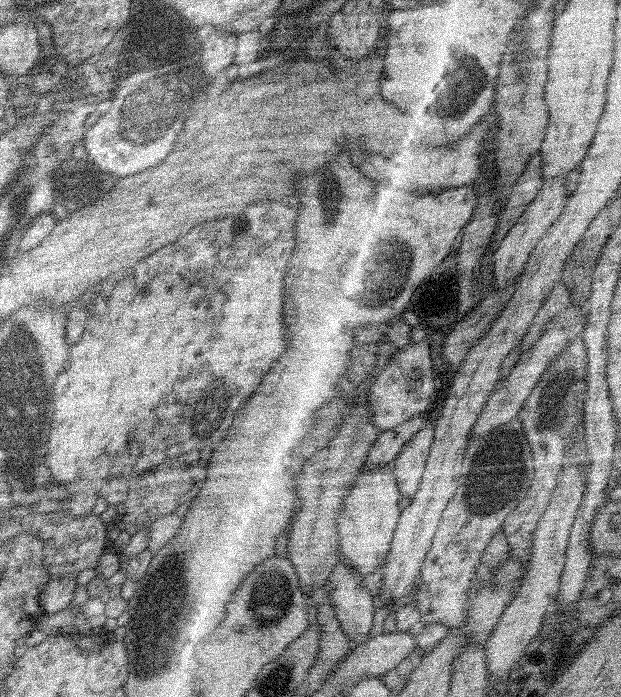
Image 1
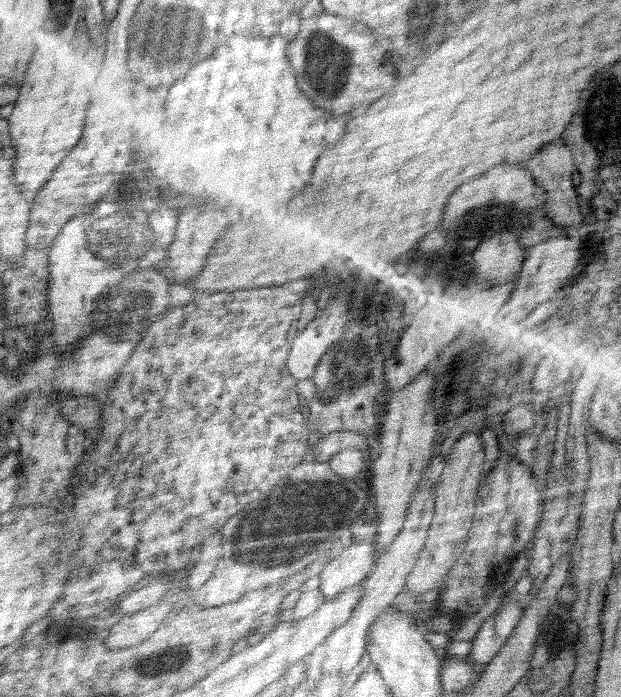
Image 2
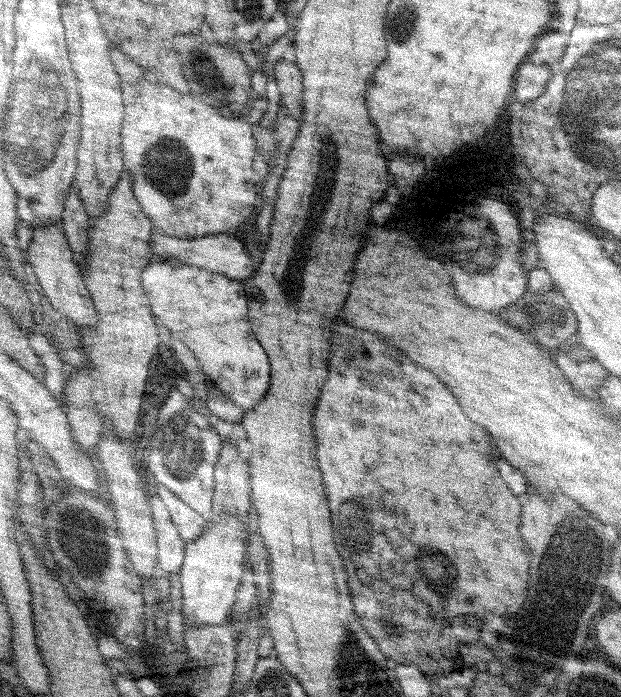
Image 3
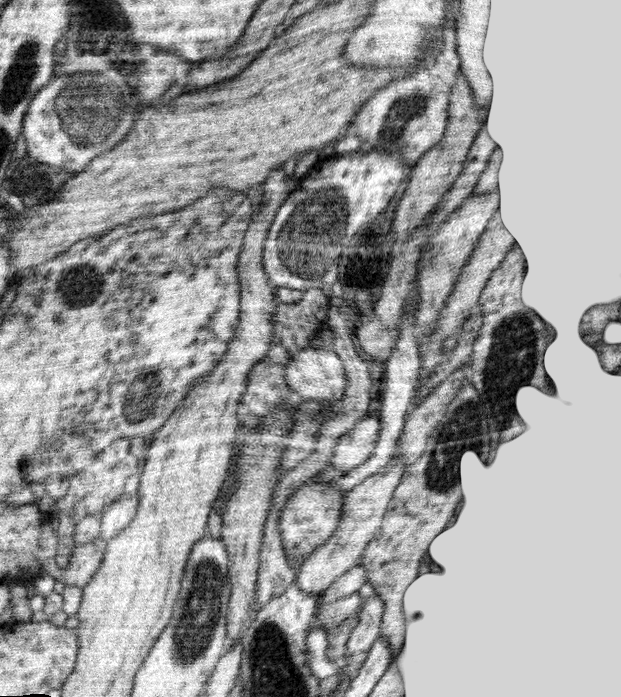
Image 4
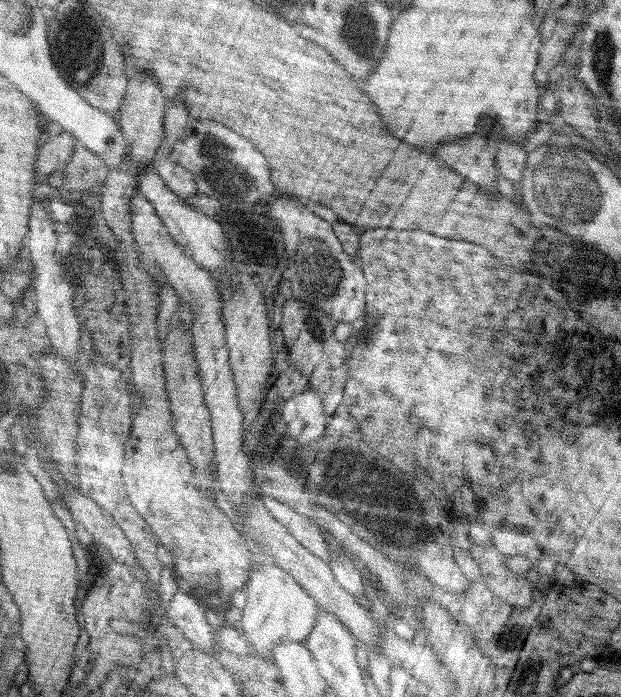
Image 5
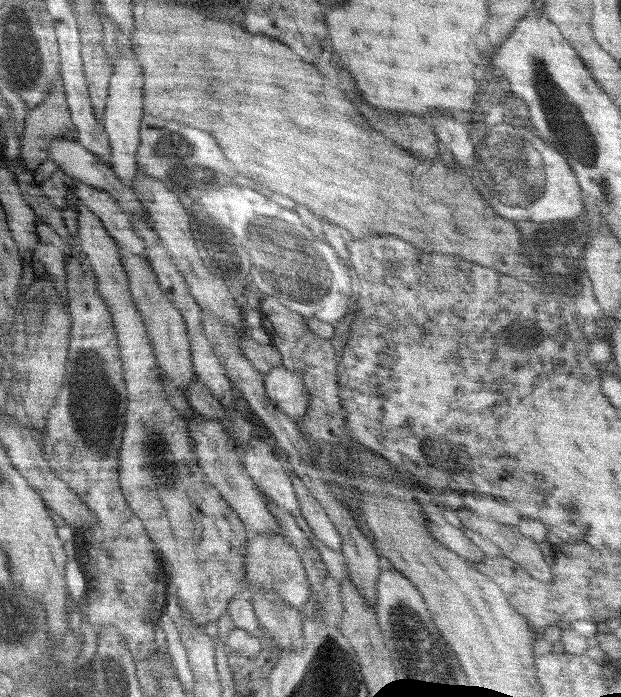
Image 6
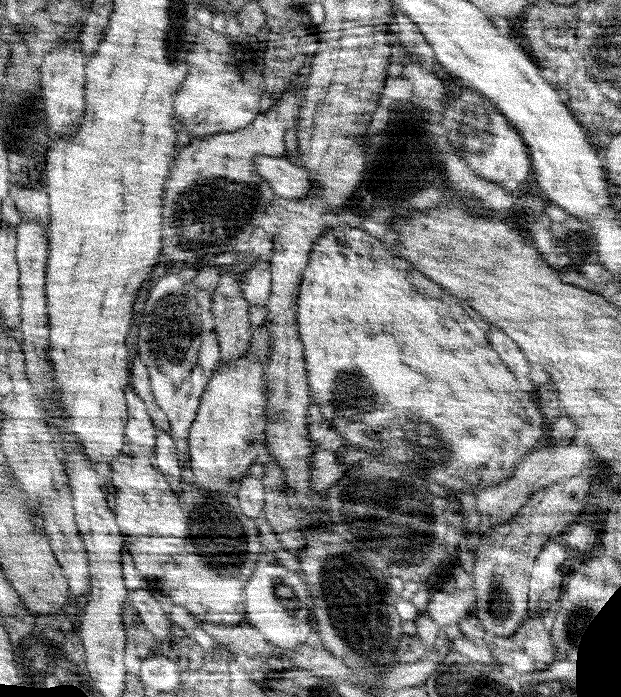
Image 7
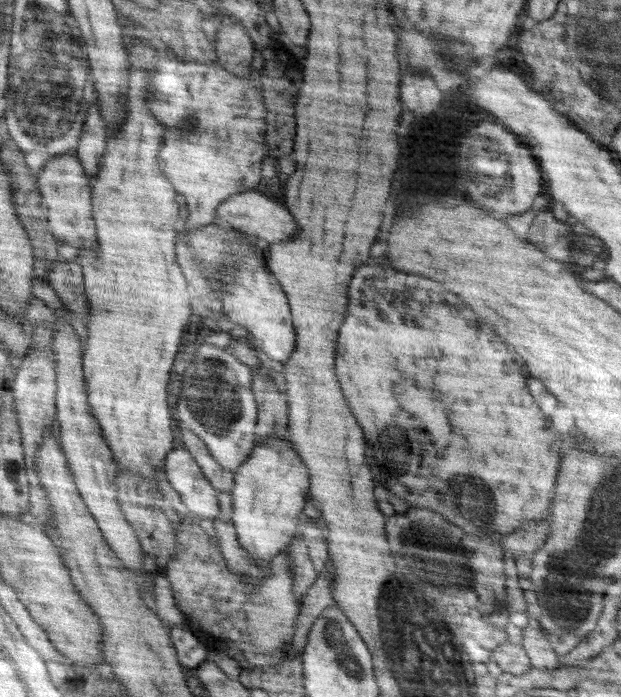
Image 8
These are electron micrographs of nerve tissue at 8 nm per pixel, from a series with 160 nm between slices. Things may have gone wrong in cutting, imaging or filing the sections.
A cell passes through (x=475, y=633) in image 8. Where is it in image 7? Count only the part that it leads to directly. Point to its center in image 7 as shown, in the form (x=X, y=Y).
(x=444, y=609)

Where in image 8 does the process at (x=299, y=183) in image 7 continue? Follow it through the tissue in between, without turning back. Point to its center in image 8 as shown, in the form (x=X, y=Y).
(x=253, y=212)

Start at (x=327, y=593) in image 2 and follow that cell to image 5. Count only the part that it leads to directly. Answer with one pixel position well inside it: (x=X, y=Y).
(x=309, y=535)

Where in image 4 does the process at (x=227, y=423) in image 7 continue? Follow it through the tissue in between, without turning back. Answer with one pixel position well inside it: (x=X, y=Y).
(x=307, y=520)

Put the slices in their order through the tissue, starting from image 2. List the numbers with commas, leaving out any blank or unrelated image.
2, 5, 6, 4, 1, 3, 8, 7

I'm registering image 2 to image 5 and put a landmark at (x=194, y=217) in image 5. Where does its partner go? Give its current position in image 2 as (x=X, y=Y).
(x=497, y=266)

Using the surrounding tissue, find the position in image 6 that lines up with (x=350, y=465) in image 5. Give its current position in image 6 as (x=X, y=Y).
(x=333, y=444)

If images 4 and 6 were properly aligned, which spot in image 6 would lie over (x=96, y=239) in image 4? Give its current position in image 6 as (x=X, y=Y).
(x=512, y=283)

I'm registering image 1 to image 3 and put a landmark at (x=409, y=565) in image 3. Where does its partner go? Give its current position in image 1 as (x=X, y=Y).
(x=163, y=427)

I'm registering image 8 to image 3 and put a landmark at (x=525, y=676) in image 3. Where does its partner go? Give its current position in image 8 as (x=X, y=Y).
(x=578, y=606)

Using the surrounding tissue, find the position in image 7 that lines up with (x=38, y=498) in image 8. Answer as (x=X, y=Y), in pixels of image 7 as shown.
(x=0, y=422)

